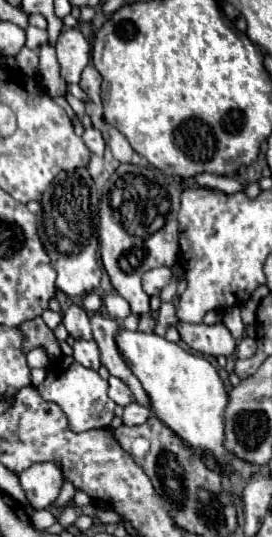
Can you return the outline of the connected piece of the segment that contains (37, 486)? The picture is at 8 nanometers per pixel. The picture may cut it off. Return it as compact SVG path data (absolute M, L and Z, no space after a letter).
M57 462L33 464L29 466L29 470L23 470L19 474L19 480L35 510L41 510L53 504L65 482Z

